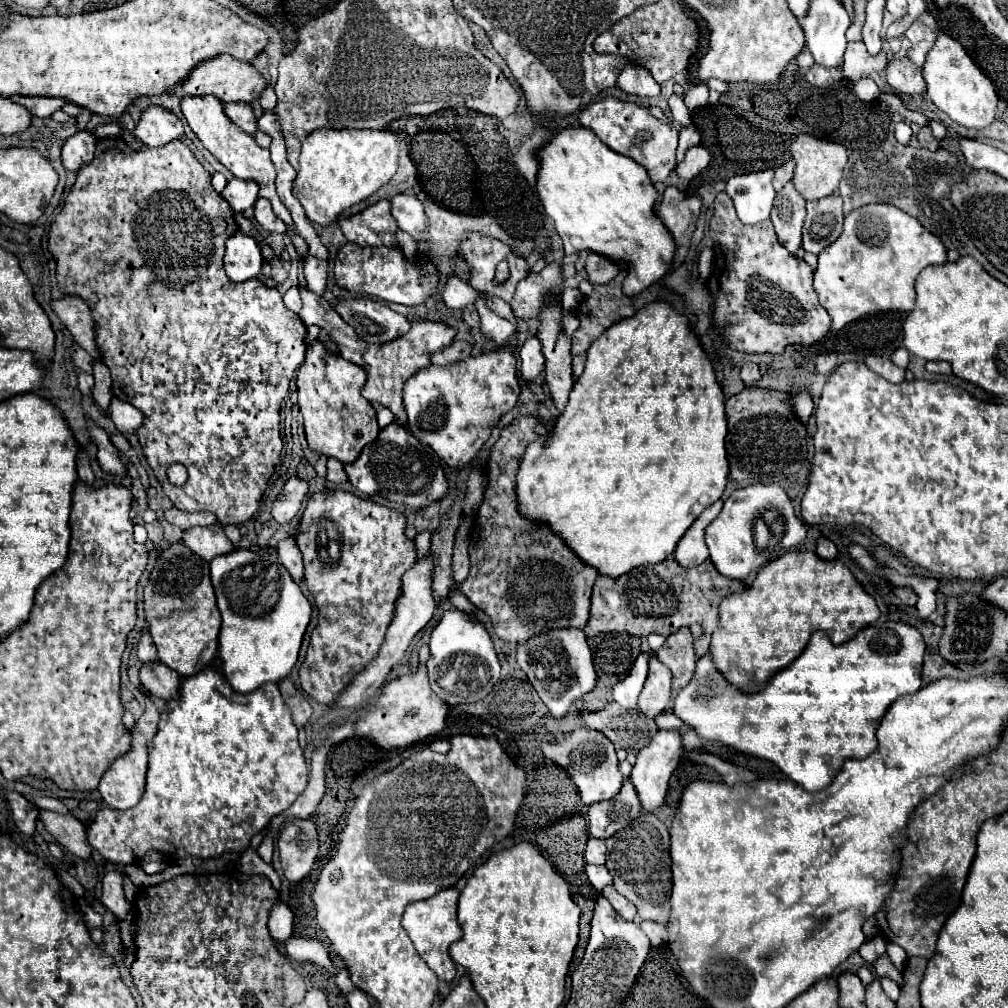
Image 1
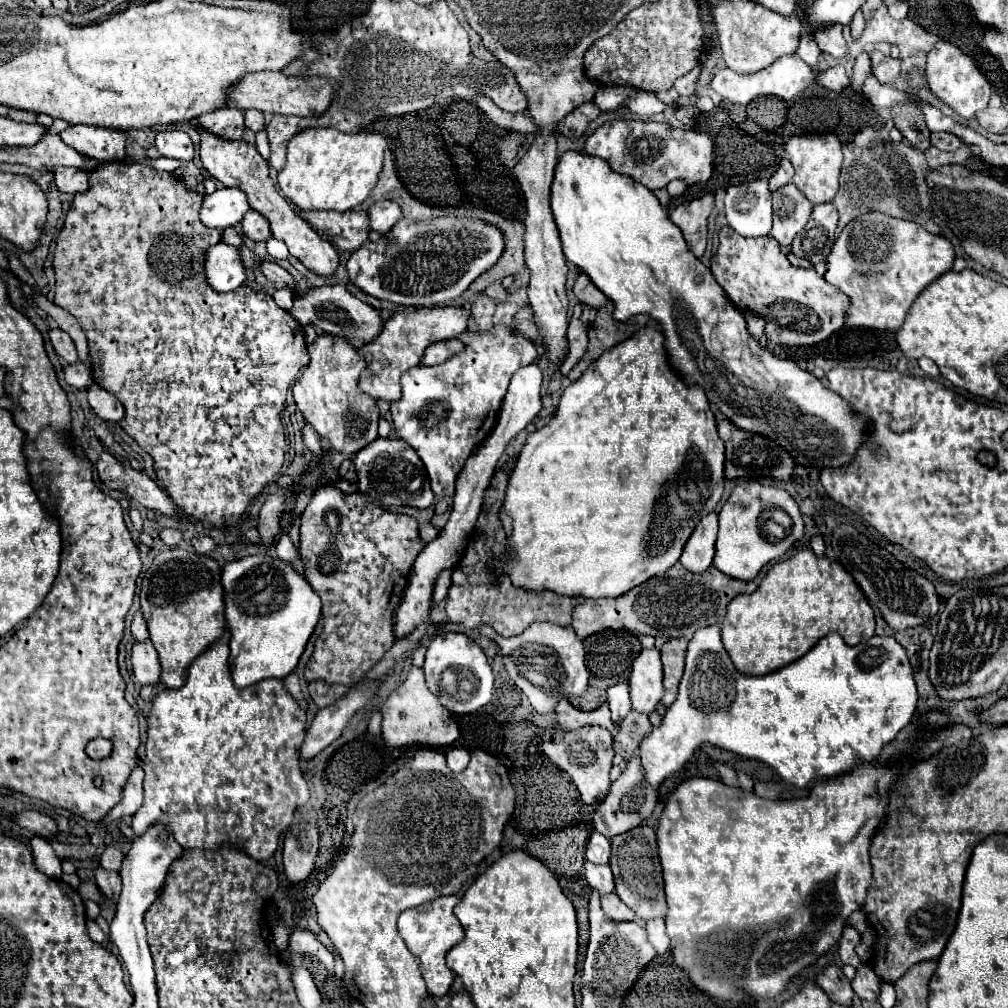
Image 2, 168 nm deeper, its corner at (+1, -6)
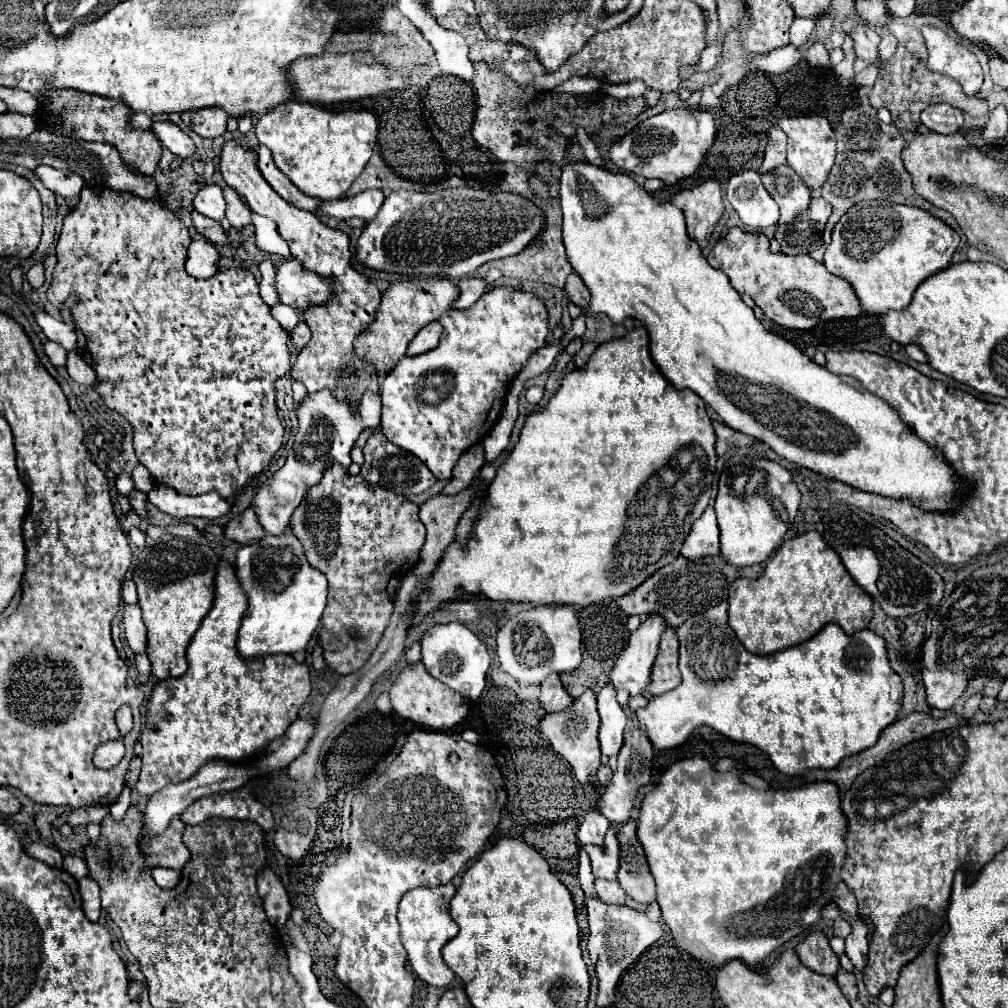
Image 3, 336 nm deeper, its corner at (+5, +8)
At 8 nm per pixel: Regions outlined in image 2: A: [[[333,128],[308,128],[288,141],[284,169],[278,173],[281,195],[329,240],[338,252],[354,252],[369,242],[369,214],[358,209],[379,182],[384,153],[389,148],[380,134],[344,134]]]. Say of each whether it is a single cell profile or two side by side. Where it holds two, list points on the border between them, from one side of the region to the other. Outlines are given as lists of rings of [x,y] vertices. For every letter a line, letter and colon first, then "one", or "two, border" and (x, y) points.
A: two, border (357, 209), (352, 208), (345, 212), (337, 210), (300, 210), (298, 212)

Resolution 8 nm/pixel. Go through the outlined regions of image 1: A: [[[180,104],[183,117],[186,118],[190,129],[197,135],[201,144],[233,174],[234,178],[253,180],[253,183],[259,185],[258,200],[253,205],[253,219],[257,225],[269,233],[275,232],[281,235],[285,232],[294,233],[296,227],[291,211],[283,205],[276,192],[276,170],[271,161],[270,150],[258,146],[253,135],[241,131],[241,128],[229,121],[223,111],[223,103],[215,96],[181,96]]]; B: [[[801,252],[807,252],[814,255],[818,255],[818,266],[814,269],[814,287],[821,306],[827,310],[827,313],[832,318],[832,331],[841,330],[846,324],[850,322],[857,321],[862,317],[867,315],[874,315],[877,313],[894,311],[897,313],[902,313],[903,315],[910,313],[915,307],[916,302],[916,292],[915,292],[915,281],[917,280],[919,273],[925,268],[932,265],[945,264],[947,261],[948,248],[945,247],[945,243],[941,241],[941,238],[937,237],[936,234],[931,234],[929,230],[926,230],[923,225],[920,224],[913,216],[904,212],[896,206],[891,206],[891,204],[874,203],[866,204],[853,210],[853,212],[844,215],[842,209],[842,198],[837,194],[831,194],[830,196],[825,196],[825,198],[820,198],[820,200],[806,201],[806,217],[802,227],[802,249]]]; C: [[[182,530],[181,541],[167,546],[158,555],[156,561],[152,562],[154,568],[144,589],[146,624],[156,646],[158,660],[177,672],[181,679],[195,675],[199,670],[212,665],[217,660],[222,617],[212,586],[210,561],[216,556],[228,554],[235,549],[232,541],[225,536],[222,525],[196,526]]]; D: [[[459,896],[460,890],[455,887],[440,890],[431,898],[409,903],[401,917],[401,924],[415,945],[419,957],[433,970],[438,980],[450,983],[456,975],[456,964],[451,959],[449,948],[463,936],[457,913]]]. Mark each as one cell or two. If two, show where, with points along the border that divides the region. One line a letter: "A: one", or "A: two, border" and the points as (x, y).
A: two, border (258, 197), (264, 197), (269, 202), (272, 212), (288, 231)
B: two, border (844, 215), (840, 233), (827, 247), (817, 254)
C: two, border (181, 540), (194, 553), (209, 561)
D: one

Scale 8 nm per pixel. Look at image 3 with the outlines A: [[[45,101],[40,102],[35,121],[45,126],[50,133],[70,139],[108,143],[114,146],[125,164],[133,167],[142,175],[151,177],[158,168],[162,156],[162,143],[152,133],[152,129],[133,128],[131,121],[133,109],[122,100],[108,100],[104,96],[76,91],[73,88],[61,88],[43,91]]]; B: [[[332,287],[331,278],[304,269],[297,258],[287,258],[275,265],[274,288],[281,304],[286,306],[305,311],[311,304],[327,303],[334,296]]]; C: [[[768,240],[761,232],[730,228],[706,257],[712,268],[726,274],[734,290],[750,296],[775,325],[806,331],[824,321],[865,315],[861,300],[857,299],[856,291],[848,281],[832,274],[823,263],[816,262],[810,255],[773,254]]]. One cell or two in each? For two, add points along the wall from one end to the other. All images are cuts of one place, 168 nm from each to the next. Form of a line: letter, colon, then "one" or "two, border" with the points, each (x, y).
A: one
B: one
C: one

